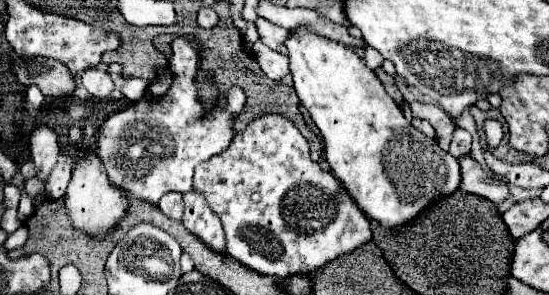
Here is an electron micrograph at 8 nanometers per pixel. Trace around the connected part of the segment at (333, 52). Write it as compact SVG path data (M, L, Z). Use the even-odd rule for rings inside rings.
M297 27L291 33L293 35L289 41L285 41L285 47L289 49L289 69L293 75L295 91L321 131L325 155L333 175L345 185L347 193L365 215L385 227L397 227L401 221L411 221L417 217L417 213L421 213L425 205L437 201L437 197L447 197L459 189L459 161L451 153L445 153L435 139L425 137L403 117L377 75L353 49L321 37L307 27Z

